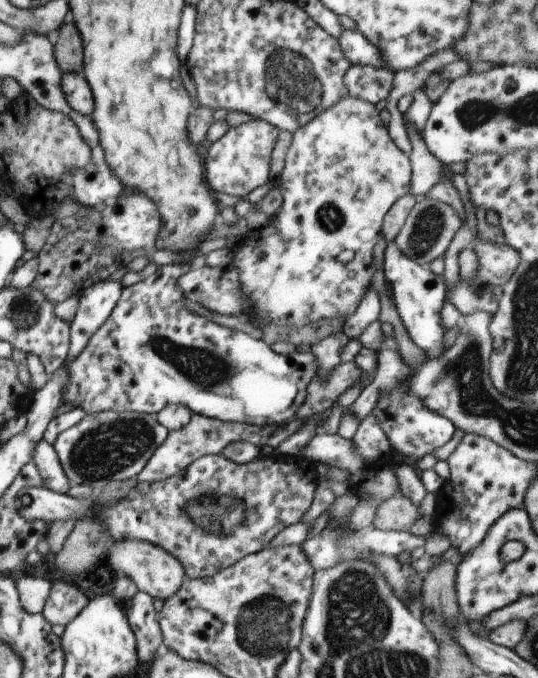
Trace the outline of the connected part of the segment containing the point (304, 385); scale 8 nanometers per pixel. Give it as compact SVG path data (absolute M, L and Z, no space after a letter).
M183 262L160 266L147 280L123 288L106 323L90 338L86 349L71 361L71 382L63 391L63 403L76 403L87 414L103 411L157 414L169 405L179 405L193 414L260 427L284 425L295 418L295 412L306 401L310 382L317 374L316 358L310 352L302 352L299 356L276 354L260 335L230 330L190 312L186 308L186 296L177 283L178 278L195 265Z

